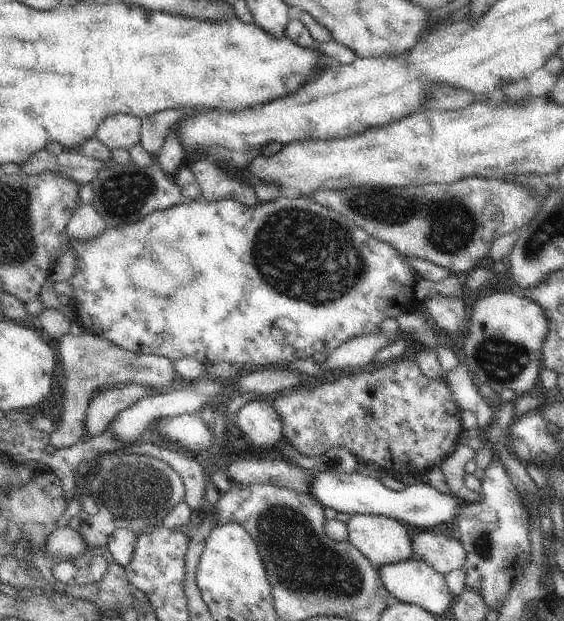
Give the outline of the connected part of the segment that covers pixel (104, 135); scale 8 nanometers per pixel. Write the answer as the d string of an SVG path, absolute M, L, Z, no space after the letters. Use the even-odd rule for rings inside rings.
M117 113L98 125L94 135L110 150L129 150L141 140L142 120L132 114Z

